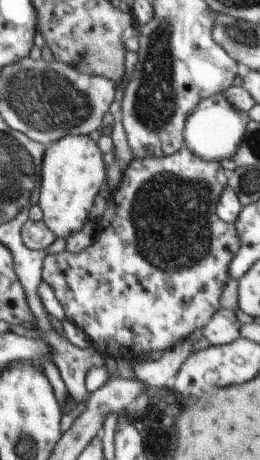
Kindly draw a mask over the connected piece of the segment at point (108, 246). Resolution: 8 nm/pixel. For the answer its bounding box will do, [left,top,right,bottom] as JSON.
[44,145,241,360]

